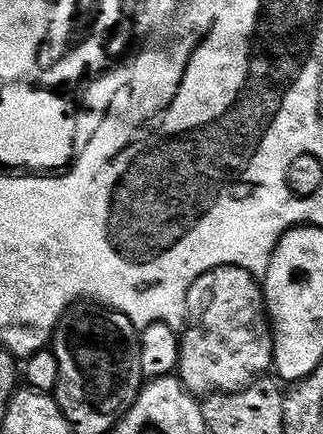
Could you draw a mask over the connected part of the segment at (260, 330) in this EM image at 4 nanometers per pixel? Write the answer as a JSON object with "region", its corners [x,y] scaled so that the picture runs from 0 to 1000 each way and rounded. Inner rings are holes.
{"region":[[[697,611],[635,629],[610,664],[650,666],[650,687],[613,742],[579,747],[560,770],[563,806],[545,866],[604,910],[762,896],[802,869],[833,862],[848,836],[848,772],[820,714],[814,659],[789,631],[728,611]]]}

